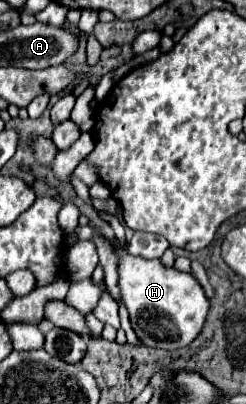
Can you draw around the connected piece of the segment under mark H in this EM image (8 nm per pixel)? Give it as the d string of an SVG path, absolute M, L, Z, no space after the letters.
M110 241L118 257L118 287L122 303L130 313L130 323L140 343L160 349L180 349L190 345L202 329L208 313L208 297L190 275L166 267L160 259L144 259L128 253L128 243Z

